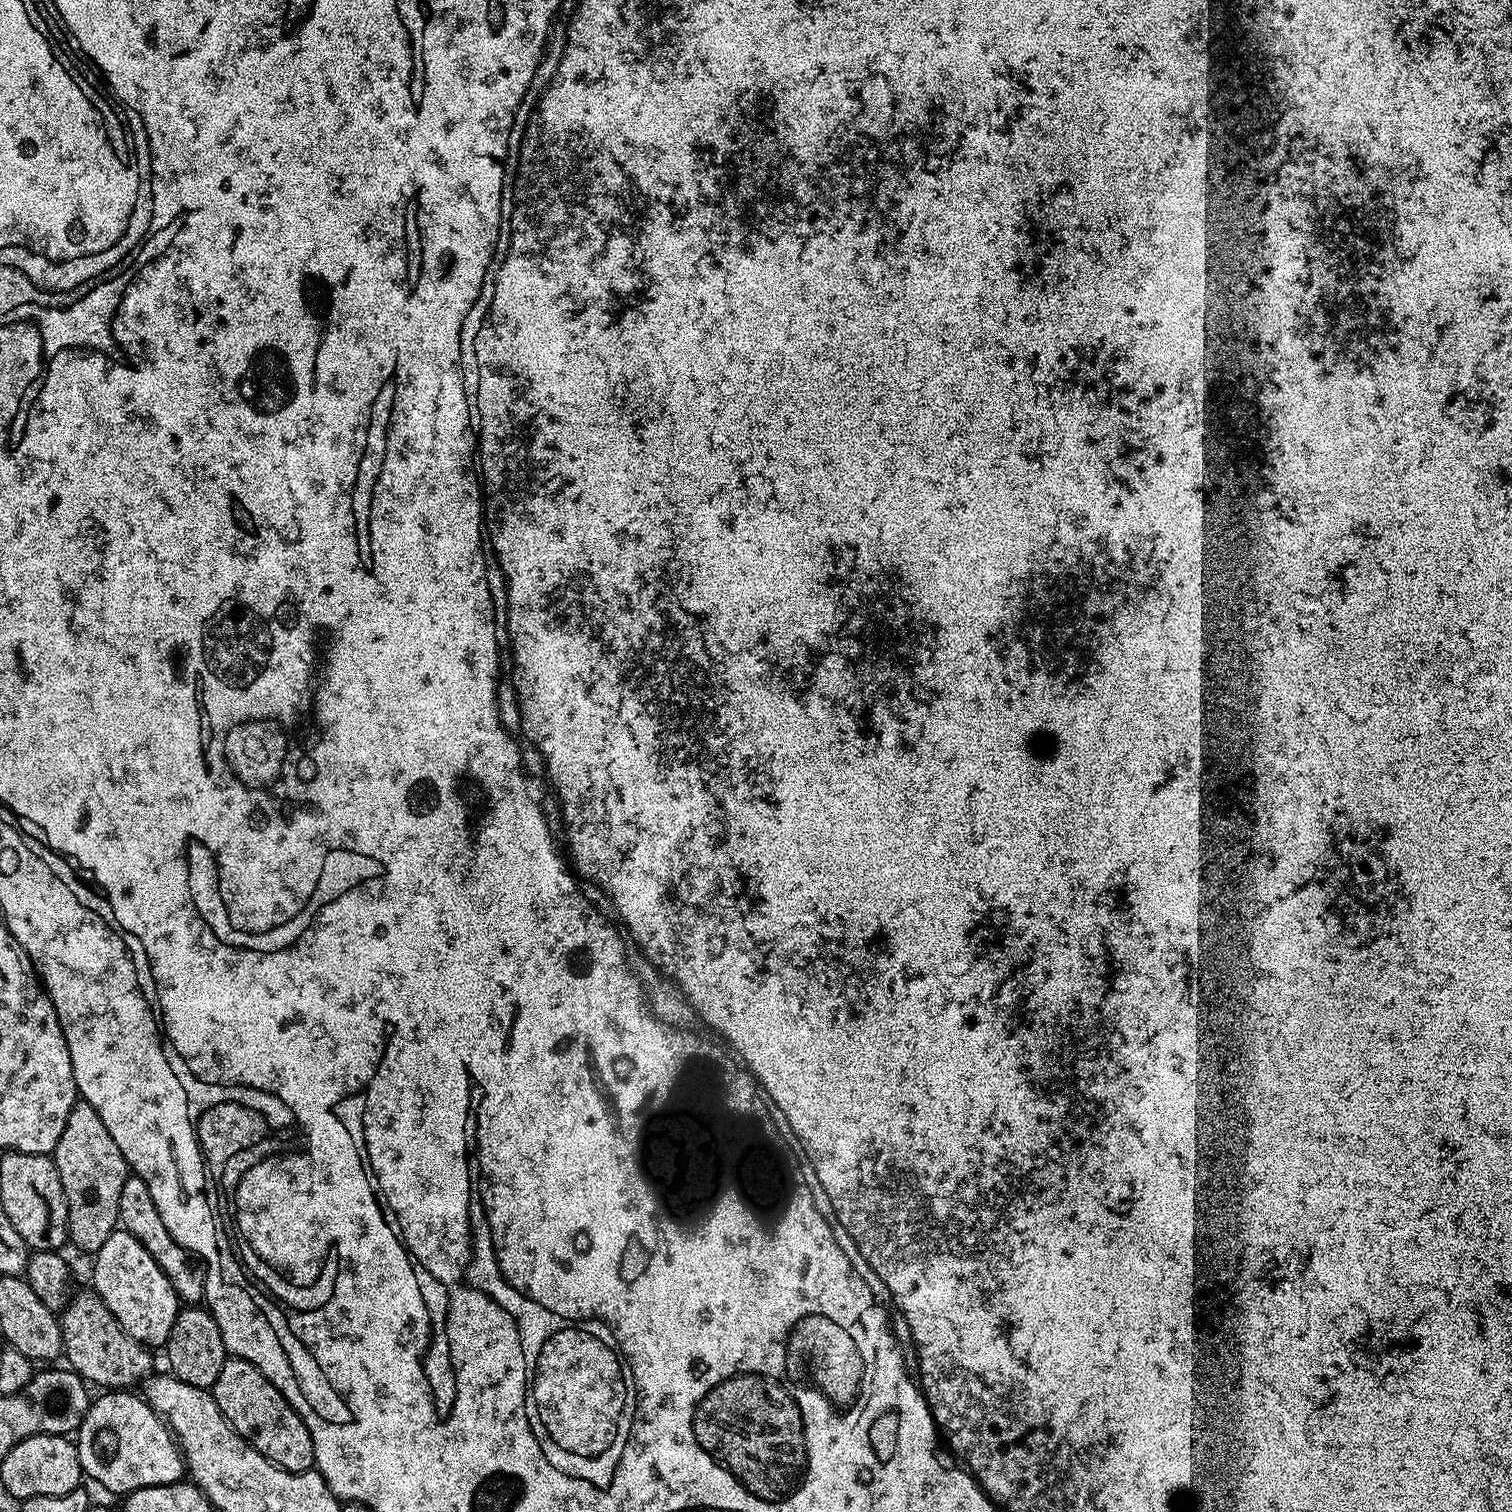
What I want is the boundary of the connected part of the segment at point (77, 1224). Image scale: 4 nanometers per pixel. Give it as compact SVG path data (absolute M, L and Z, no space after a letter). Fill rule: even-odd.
M77 1099L66 1118L54 1159L68 1203L69 1241L82 1251L94 1254L102 1242L117 1231L118 1197L122 1195L122 1182L130 1175L128 1163L122 1158L122 1150L118 1150L114 1138L110 1138L110 1130L106 1130L102 1118L98 1118L98 1110L81 1099Z

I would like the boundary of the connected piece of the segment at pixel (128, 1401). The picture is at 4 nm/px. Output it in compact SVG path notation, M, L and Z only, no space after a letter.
M108 1390L97 1400L95 1397L74 1433L74 1443L81 1473L87 1479L89 1476L97 1480L108 1492L127 1494L139 1488L174 1484L186 1472L184 1455L164 1418L148 1405L143 1395L128 1390Z

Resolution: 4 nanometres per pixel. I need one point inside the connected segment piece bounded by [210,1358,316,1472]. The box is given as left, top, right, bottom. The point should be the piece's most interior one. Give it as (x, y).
(257, 1411)

